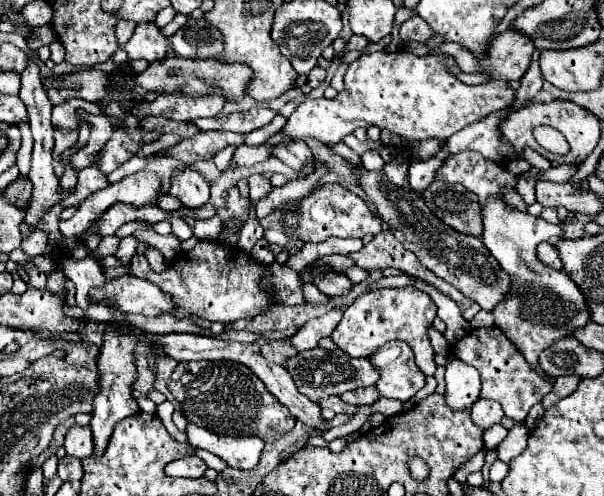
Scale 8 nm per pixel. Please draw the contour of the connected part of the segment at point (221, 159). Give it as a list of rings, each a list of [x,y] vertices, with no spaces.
[[[228,146],[228,148],[220,150],[220,152],[214,156],[214,164],[219,171],[224,171],[229,168],[230,162],[232,162],[232,154],[234,154],[234,148]]]

